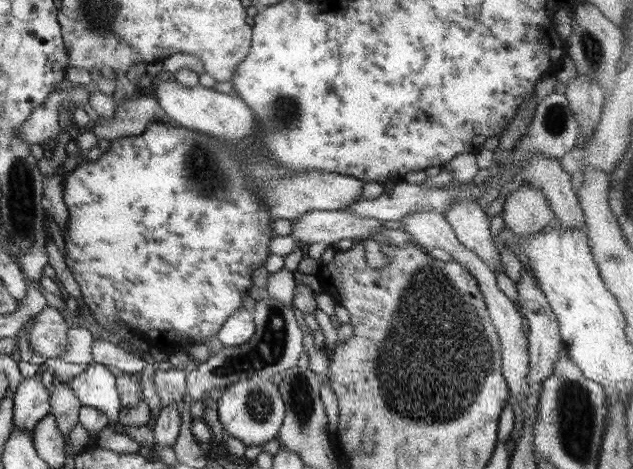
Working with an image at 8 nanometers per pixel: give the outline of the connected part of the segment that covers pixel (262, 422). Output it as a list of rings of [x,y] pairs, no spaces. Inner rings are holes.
[[[254,377],[234,381],[223,388],[220,397],[212,406],[224,434],[238,439],[245,446],[261,446],[270,439],[275,439],[285,410],[277,386],[269,379]]]

